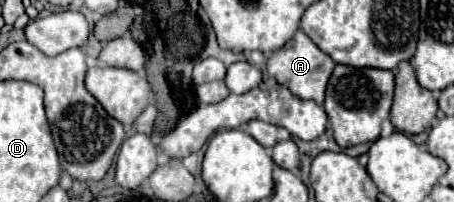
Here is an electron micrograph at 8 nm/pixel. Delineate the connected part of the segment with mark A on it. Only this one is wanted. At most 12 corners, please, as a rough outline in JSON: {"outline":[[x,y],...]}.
{"outline":[[301,29],[267,61],[293,95],[323,105],[335,61]]}

